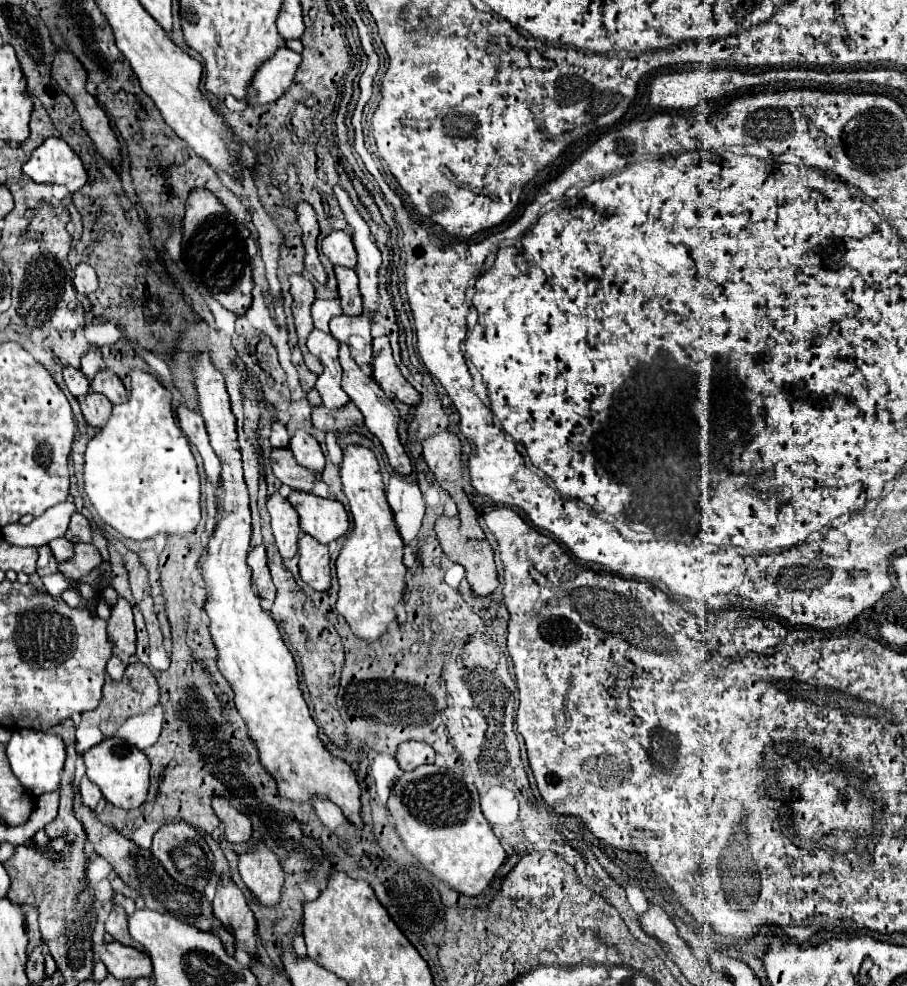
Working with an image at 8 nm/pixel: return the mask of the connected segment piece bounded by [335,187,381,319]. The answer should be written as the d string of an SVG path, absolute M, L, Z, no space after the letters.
M335 187L335 195L339 199L339 205L345 213L345 219L351 227L351 237L357 249L357 257L359 263L355 267L355 273L359 277L359 285L361 285L361 297L363 297L363 315L367 319L371 319L377 313L377 305L379 305L379 267L381 267L381 253L377 249L377 245L371 241L371 233L367 223L361 219L361 215L357 213L357 209L353 207L353 203L349 201L345 189Z

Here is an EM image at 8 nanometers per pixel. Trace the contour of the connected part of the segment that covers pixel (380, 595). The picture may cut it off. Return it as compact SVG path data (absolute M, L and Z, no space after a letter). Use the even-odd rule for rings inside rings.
M351 445L343 453L341 483L349 499L349 509L353 515L353 529L345 535L343 549L337 557L337 577L339 577L339 599L337 611L347 619L351 631L367 641L375 643L385 633L389 623L397 619L397 603L403 599L405 575L403 565L403 541L393 523L393 513L385 499L385 485L379 471L379 463L371 449Z

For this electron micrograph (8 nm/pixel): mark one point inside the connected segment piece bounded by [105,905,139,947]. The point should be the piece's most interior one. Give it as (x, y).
(116, 924)

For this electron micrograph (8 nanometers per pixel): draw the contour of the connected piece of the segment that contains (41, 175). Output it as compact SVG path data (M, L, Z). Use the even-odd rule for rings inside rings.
M59 137L45 139L25 163L23 173L29 175L35 183L67 185L71 193L79 191L79 187L87 183L87 171L79 157Z

